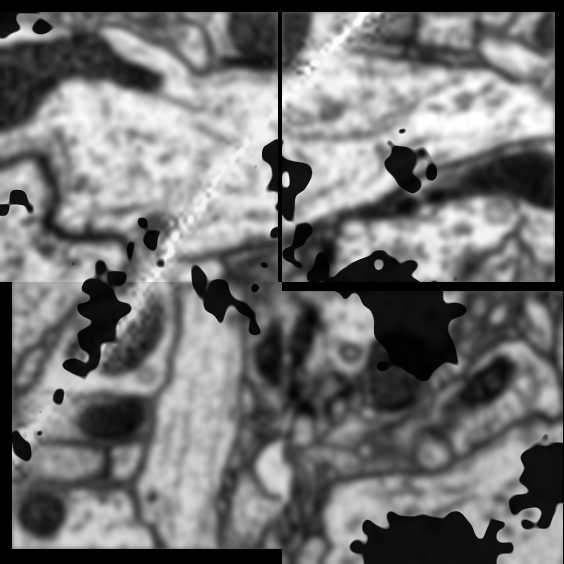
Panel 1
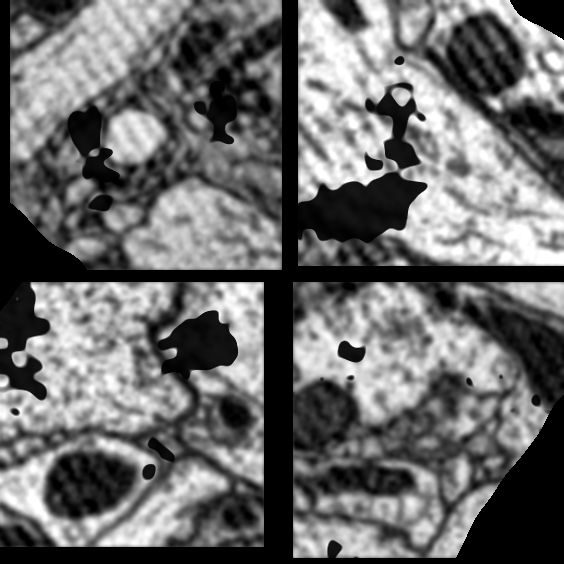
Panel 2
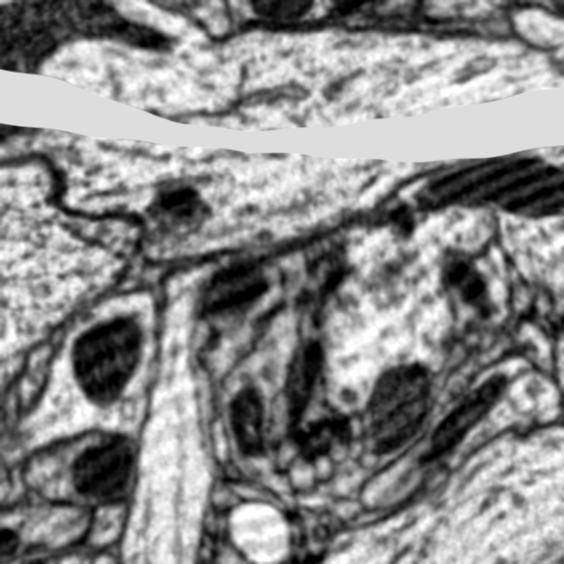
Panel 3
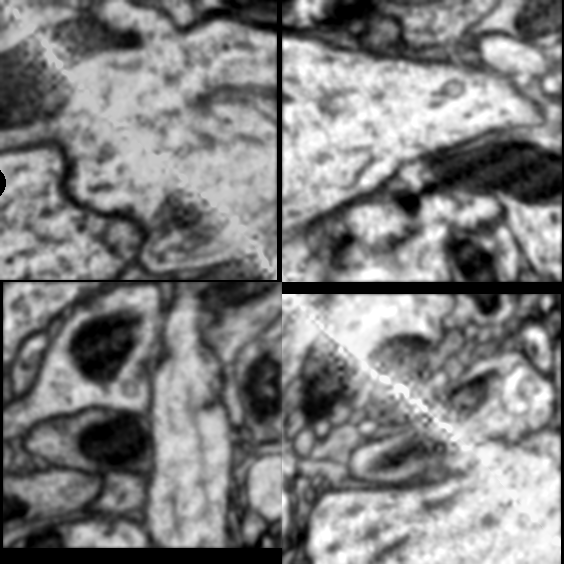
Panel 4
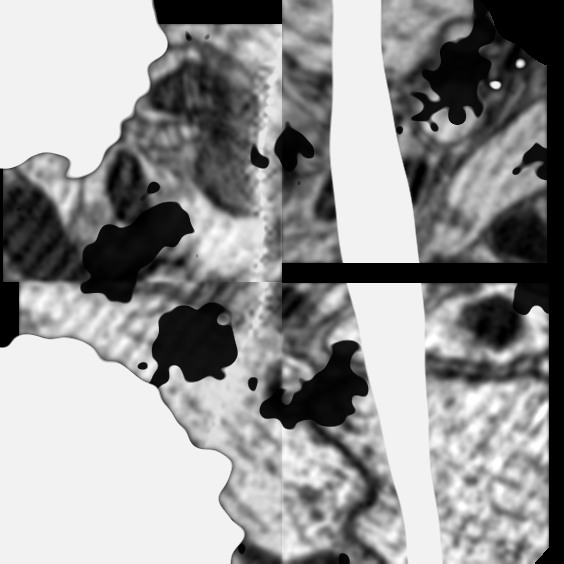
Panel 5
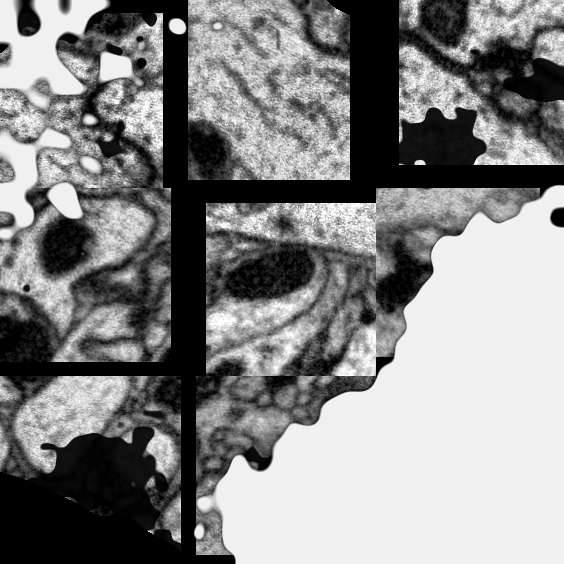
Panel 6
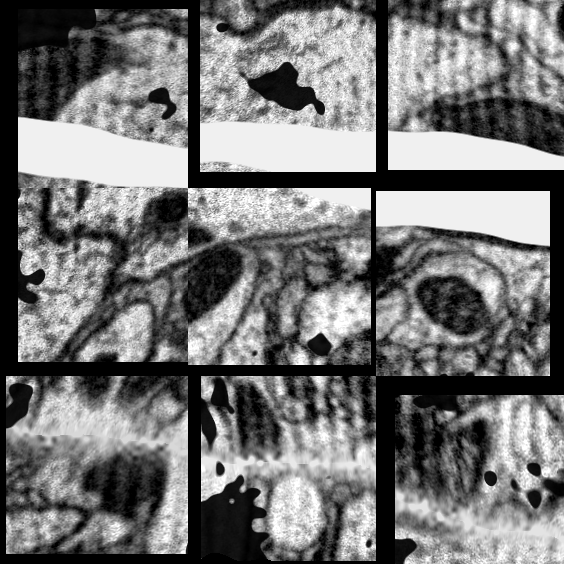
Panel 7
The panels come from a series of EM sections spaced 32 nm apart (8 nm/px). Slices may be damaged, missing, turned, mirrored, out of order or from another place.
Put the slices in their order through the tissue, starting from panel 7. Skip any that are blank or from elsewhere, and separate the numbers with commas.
7, 6, 5, 4, 3, 2, 1

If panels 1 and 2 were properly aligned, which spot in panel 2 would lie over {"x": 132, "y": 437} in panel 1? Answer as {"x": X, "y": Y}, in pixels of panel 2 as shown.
{"x": 47, "y": 16}

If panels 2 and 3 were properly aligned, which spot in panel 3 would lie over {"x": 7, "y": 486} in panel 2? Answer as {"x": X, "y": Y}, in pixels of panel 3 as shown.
{"x": 51, "y": 416}

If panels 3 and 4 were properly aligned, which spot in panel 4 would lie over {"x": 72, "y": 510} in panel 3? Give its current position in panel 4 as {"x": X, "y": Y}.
{"x": 82, "y": 474}

